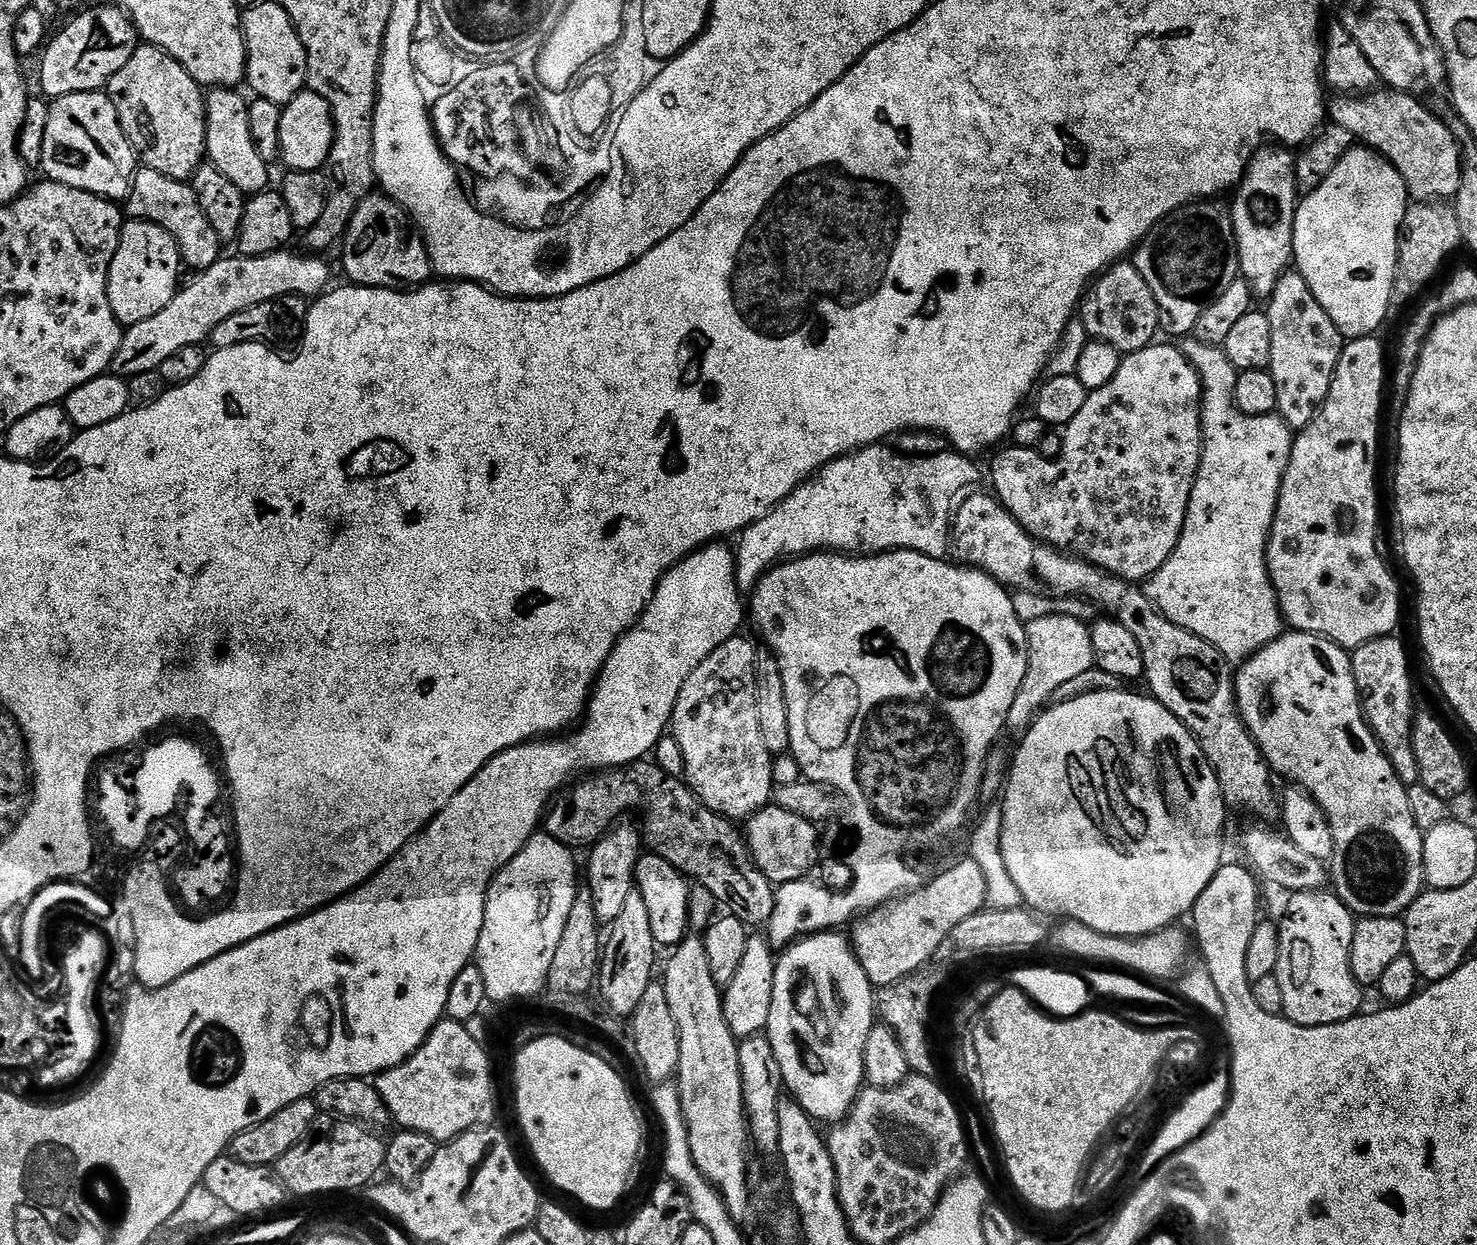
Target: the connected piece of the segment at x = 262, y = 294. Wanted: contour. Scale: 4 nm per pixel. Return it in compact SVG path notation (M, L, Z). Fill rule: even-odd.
M281 250L265 256L233 254L229 260L227 257L214 262L214 266L210 266L210 270L193 275L192 281L189 284L187 281L177 291L170 306L166 306L166 310L154 314L154 318L146 318L146 322L129 324L124 328L124 337L118 346L118 354L114 354L112 359L111 375L131 378L147 372L159 372L162 362L166 362L166 358L172 357L177 350L183 350L185 346L194 346L195 344L203 345L211 337L214 326L226 322L226 318L238 314L241 310L250 310L250 306L258 306L258 302L270 302L279 296L319 297L329 287L328 279L332 276L327 262L324 261L327 259L316 254L305 254L303 251L300 251L301 253L292 251Z

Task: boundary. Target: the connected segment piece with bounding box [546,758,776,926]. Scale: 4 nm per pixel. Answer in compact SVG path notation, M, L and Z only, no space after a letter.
M645 758L635 764L625 764L623 768L609 768L577 779L571 786L565 787L553 799L546 812L546 832L558 842L573 850L591 849L605 834L616 827L618 821L627 812L640 808L644 804L644 824L642 823L642 840L648 844L653 853L666 858L676 869L684 873L689 881L699 882L710 894L714 894L717 905L724 904L731 915L749 926L767 925L770 914L774 914L776 888L768 881L766 874L756 864L752 851L748 848L747 839L735 823L726 816L719 816L710 810L692 793L692 789L681 777L667 776L651 759Z

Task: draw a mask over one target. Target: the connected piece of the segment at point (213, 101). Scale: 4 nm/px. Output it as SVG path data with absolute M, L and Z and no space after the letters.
M214 88L207 93L204 101L208 121L206 122L206 153L207 159L238 190L242 190L245 197L251 198L258 192L263 192L269 187L268 172L270 165L262 162L258 150L254 146L254 137L250 134L250 114L248 113L249 101L244 100L240 90L236 88Z

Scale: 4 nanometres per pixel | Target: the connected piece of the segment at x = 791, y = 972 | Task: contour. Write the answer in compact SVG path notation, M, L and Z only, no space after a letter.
M836 930L816 932L783 949L776 961L774 998L766 1029L770 1046L774 1046L774 1058L778 1058L782 1070L785 1089L816 1122L842 1120L865 1087L866 1038L878 1020L874 985L868 981L866 970L862 970L858 958L852 953L849 937L840 935L844 934Z

